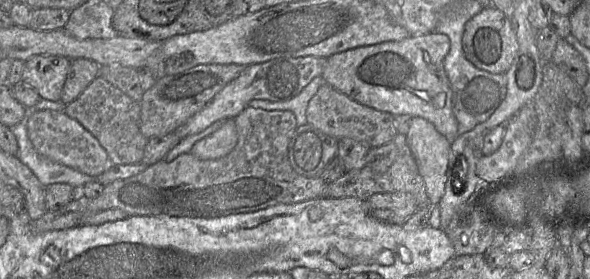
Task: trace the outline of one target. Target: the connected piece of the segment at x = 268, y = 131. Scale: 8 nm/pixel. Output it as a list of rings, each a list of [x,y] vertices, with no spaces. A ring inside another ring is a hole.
[[[247,106],[234,119],[238,140],[234,149],[224,157],[203,160],[192,153],[184,153],[171,161],[157,161],[142,172],[116,180],[104,186],[102,194],[94,199],[79,195],[58,211],[47,211],[42,217],[31,221],[32,231],[44,233],[71,229],[79,226],[84,215],[94,212],[120,209],[129,216],[171,216],[190,218],[216,218],[235,214],[251,213],[278,204],[296,204],[323,197],[327,183],[320,178],[308,178],[295,172],[288,157],[289,142],[297,128],[296,118],[291,111],[267,111]]]

